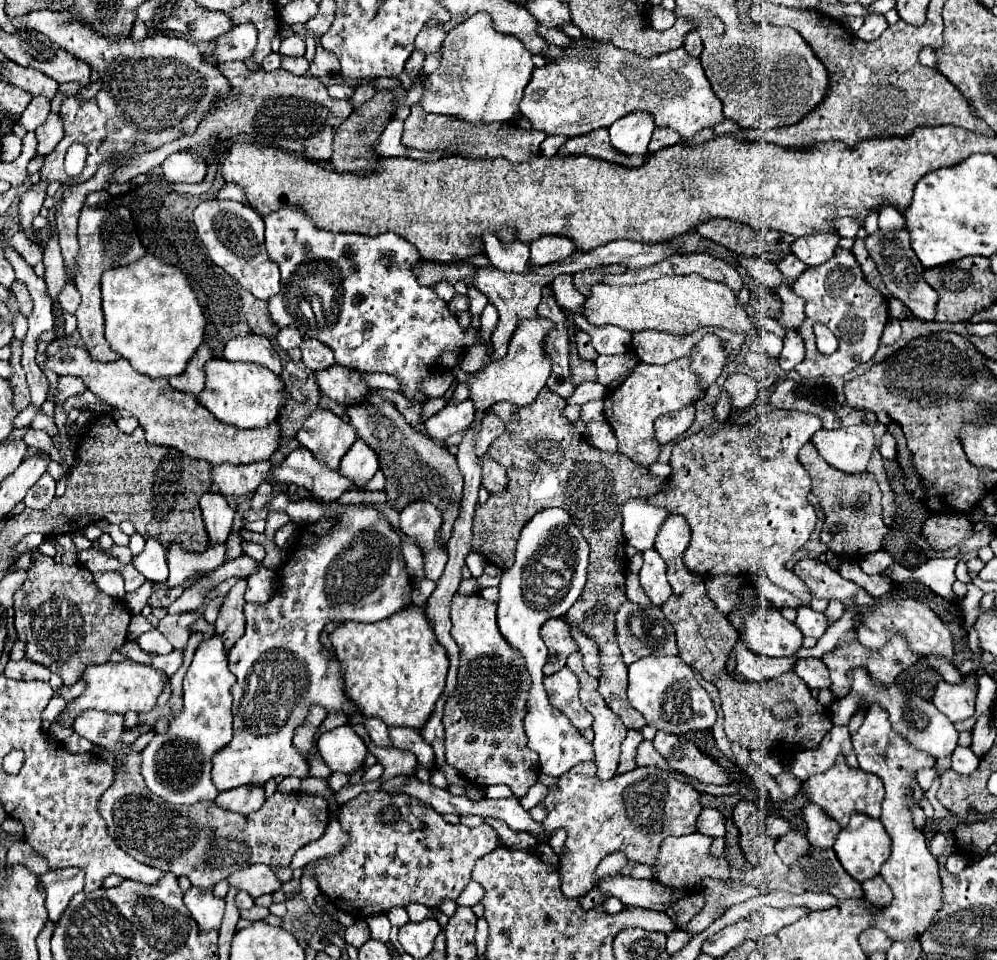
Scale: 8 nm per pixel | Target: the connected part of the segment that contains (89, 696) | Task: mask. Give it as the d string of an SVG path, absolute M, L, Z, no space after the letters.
M123 660L123 662L105 662L99 666L87 666L83 678L87 680L87 688L85 692L71 700L67 704L67 708L63 710L63 724L71 726L75 716L79 712L85 712L89 708L93 710L103 710L103 712L115 712L115 714L125 714L129 710L141 714L141 712L149 712L151 708L155 708L155 702L159 698L159 694L163 692L165 684L167 684L167 676L159 670L155 670L153 666L147 664L139 664L133 660Z

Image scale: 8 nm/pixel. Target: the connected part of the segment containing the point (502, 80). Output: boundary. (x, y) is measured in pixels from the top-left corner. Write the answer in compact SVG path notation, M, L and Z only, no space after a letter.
M475 14L473 18L447 32L441 52L441 64L437 66L437 70L425 76L423 96L419 100L421 106L429 106L431 114L455 116L469 124L491 124L519 118L519 102L535 68L531 52L519 42L519 38L499 34L497 30L493 30L491 18L487 18L485 14Z

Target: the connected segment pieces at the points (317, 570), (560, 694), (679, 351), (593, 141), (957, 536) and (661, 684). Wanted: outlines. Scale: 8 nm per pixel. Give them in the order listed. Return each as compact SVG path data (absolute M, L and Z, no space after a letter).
M345 506L343 510L315 524L301 526L293 558L279 568L279 586L269 602L245 604L247 630L229 652L229 670L235 674L233 694L233 740L213 758L213 782L223 790L243 784L263 786L275 776L307 778L309 766L293 746L293 732L309 714L309 706L321 704L325 710L343 714L357 712L357 706L343 692L341 662L319 642L319 634L329 622L379 622L411 604L411 578L401 554L401 540L389 522L375 508Z
M565 666L559 672L545 678L545 690L549 696L549 702L559 708L577 730L587 730L593 724L593 716L583 708L579 702L579 682L575 674Z
M705 328L697 330L693 336L673 336L661 334L657 330L645 330L633 336L633 350L645 364L667 364L675 358L689 356L691 346L705 336Z
M595 130L591 134L579 136L579 138L569 138L557 154L559 156L591 156L591 158L601 158L601 160L607 160L607 162L623 164L627 168L637 168L645 160L645 156L619 154L609 144L609 134L605 130Z
M929 516L921 528L925 548L933 552L943 552L957 546L973 532L973 524L963 516Z
M647 656L629 666L629 704L643 714L645 722L657 730L685 734L691 730L711 730L717 712L707 690L695 680L693 670L679 656Z

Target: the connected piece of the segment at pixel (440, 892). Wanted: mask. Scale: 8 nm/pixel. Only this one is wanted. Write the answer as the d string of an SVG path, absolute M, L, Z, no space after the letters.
M383 790L363 792L343 804L339 824L347 830L349 844L339 854L313 860L303 872L313 872L327 900L357 918L387 914L393 906L405 908L409 902L439 908L445 900L457 900L471 880L475 862L493 852L499 840L487 824L475 828L447 824L441 814L417 798L391 796Z

